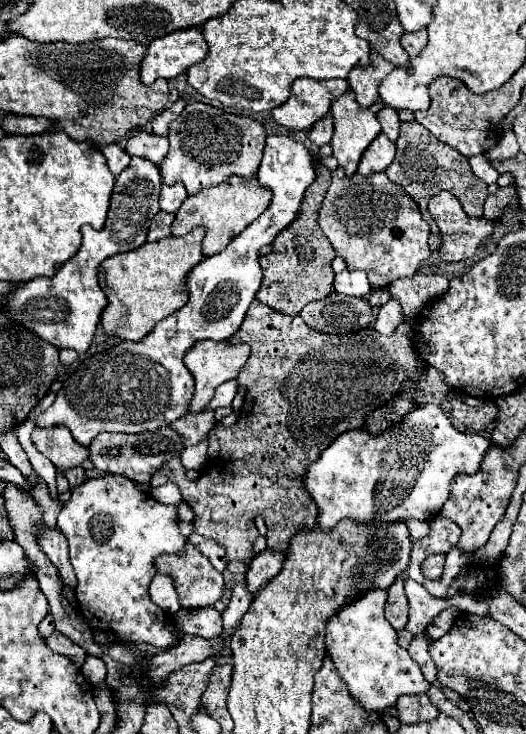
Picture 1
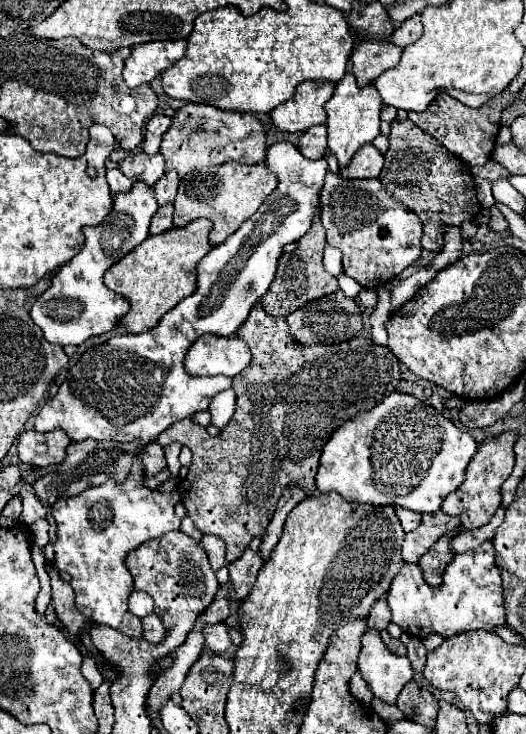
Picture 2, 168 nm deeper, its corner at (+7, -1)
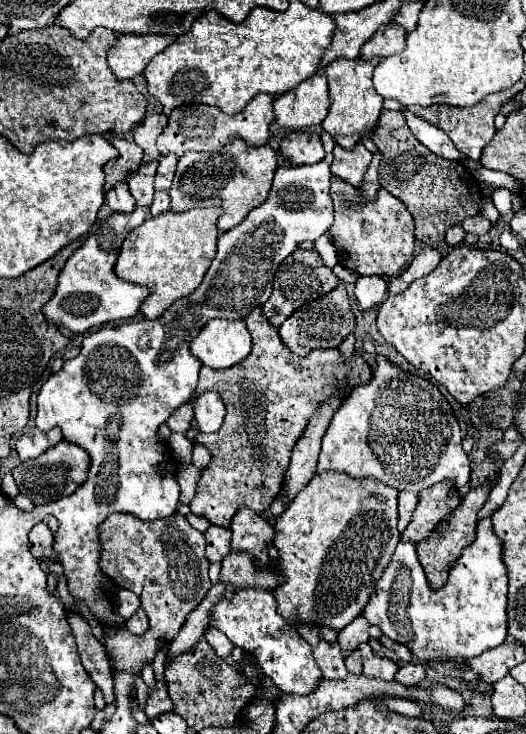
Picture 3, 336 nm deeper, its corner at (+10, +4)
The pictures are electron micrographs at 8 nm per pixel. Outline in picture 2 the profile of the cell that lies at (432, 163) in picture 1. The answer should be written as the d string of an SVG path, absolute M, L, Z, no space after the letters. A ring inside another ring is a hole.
M410 119L392 123L390 147L384 159L384 171L378 179L398 201L402 201L420 217L424 225L422 249L438 253L444 245L444 225L460 225L480 213L480 203L476 199L470 167L464 165L446 147L438 147L438 141L432 135L424 133L420 127L416 127Z

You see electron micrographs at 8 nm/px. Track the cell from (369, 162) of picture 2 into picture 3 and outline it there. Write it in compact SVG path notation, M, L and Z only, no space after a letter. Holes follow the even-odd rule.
M359 142L353 146L353 150L345 150L339 144L333 150L333 164L331 164L331 172L341 178L343 182L351 184L351 186L361 186L363 182L363 174L369 168L371 162L371 152Z

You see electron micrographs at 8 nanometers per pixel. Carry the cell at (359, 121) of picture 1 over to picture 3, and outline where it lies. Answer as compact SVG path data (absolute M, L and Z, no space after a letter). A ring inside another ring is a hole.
M337 58L325 68L325 76L329 80L329 96L331 96L331 108L327 118L323 120L323 130L327 130L335 142L347 150L351 150L363 134L369 134L379 120L379 114L383 110L383 96L379 96L373 88L371 76L375 66L381 58L373 60L349 60L349 58Z

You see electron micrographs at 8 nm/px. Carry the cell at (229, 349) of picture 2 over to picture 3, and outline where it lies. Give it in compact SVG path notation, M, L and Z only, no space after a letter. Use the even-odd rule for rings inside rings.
M209 320L191 342L191 352L205 366L223 370L239 364L251 352L251 336L243 320Z

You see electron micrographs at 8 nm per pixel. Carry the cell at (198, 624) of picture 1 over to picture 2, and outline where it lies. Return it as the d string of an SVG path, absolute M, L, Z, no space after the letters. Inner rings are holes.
M224 623L208 625L208 629L204 629L204 639L206 639L206 647L212 649L214 653L222 653L230 647L230 635L226 633Z

